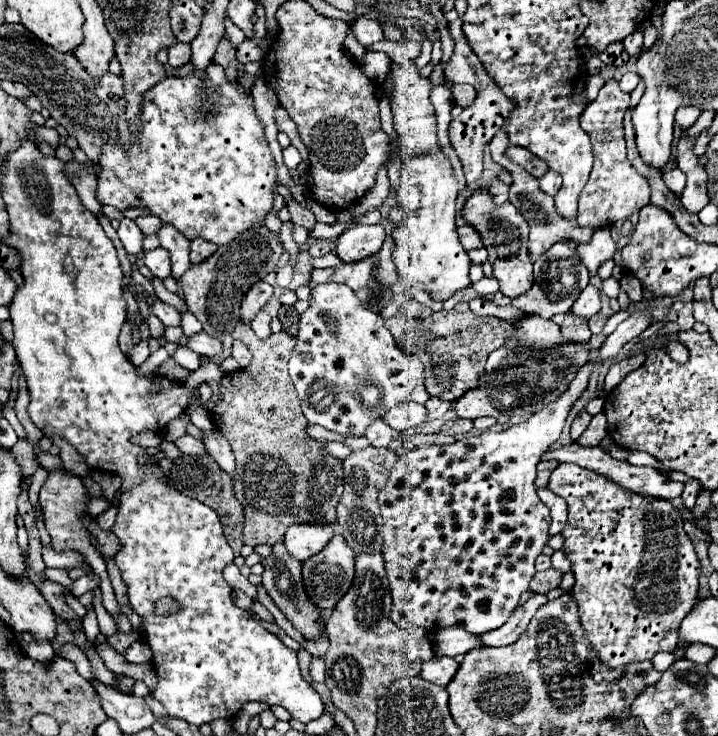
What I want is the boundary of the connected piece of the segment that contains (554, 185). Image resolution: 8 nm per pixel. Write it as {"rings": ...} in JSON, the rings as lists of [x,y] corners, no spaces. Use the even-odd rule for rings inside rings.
{"rings":[[[549,170],[549,172],[547,172],[547,176],[539,178],[539,186],[541,186],[541,190],[543,190],[545,194],[555,196],[555,192],[561,188],[561,176],[559,176],[557,172]]]}

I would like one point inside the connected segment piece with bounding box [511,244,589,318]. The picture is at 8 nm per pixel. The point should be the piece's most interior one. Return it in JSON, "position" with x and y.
{"position":[559,278]}

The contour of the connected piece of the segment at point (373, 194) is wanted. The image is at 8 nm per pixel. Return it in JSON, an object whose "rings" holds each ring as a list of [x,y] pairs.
{"rings":[[[383,164],[379,168],[379,172],[377,172],[377,184],[373,186],[373,190],[371,190],[369,194],[365,194],[363,200],[359,200],[359,204],[355,204],[355,206],[349,208],[351,214],[353,214],[353,218],[357,220],[359,214],[363,214],[363,212],[367,212],[367,210],[375,210],[375,208],[387,198],[389,190],[391,190],[391,188],[389,188],[389,178],[387,178],[387,168],[385,164]]]}

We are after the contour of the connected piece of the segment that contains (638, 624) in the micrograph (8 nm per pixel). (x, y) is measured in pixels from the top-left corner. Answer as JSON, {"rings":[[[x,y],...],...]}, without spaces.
{"rings":[[[559,464],[551,474],[549,488],[565,498],[569,506],[569,522],[561,534],[565,536],[563,550],[573,562],[573,598],[579,602],[581,624],[603,664],[617,668],[629,662],[651,660],[657,652],[673,652],[679,640],[679,624],[697,600],[701,570],[677,508],[667,500],[627,492],[605,476],[575,464]]]}

